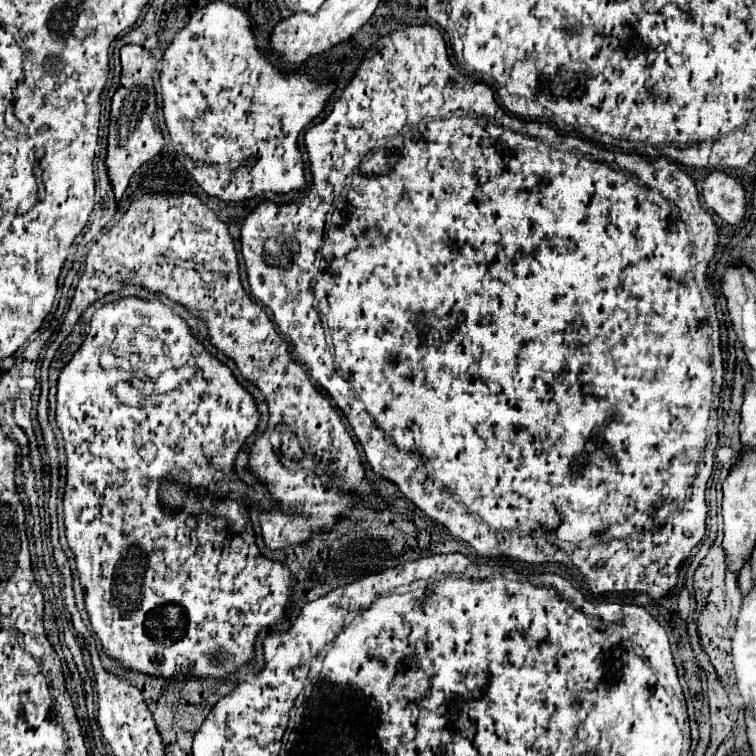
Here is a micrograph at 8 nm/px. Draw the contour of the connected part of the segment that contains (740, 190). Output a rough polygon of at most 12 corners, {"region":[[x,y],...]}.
{"region":[[713,170],[703,182],[705,204],[727,224],[747,210],[743,184]]}

